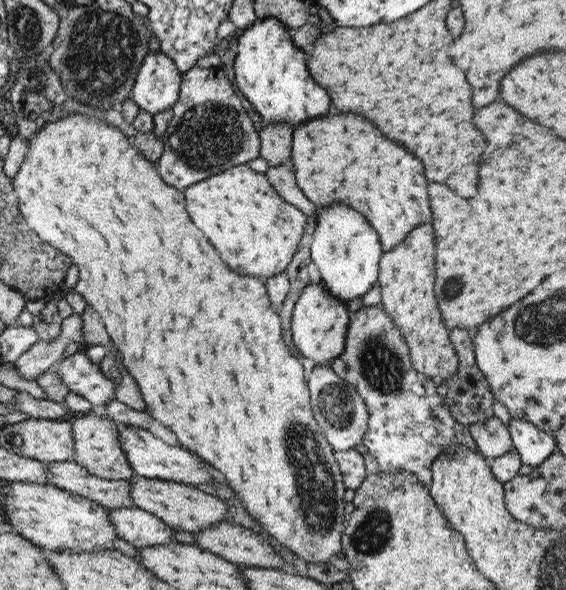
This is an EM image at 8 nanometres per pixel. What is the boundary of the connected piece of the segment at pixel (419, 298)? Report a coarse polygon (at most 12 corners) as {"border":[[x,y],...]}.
{"border":[[431,223],[381,254],[378,305],[411,369],[438,381],[458,357],[433,297]]}

